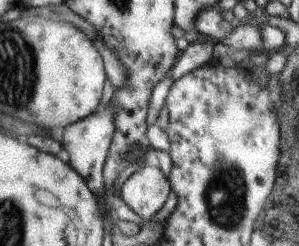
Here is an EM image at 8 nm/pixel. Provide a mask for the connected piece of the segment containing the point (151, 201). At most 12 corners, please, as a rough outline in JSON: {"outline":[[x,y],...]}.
{"outline":[[159,167],[128,176],[121,202],[145,221],[169,196]]}

